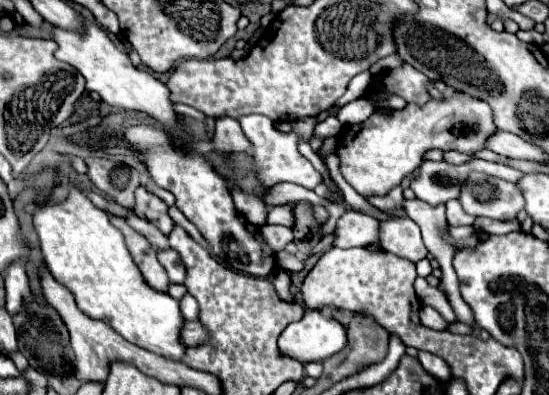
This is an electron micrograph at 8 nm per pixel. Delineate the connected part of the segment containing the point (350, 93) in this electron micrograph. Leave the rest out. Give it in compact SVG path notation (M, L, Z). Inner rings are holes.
M366 71L366 73L360 73L360 75L356 75L352 81L350 81L350 85L348 85L348 91L338 99L338 103L334 105L334 113L340 109L340 107L344 107L346 103L350 103L350 101L354 101L354 99L358 99L358 97L364 97L366 95L366 89L368 89L368 85L370 85L370 71Z

